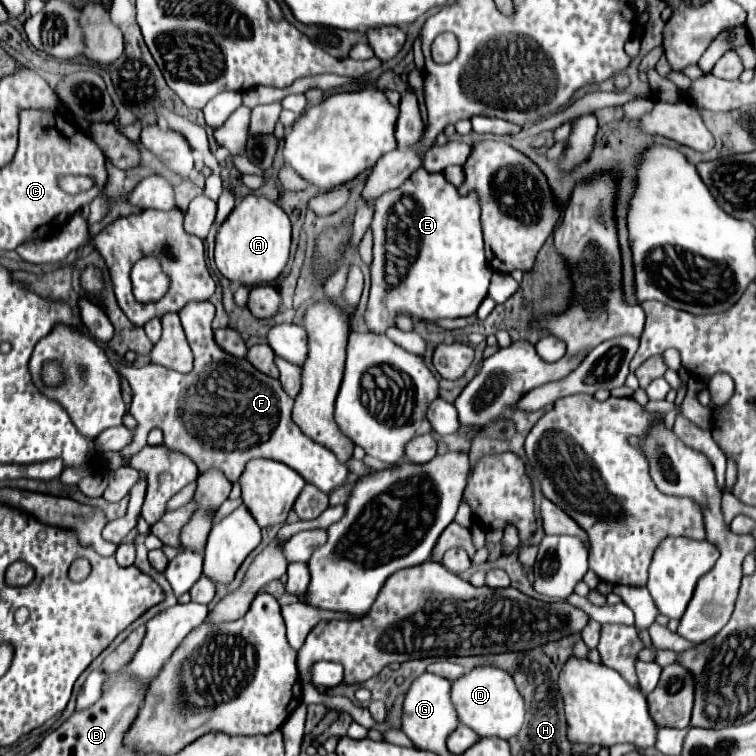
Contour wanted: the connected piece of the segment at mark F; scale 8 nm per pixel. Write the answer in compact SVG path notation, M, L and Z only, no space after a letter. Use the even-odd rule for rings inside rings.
M188 302L180 312L180 322L188 344L194 352L194 368L188 374L164 368L160 364L146 364L142 368L122 366L122 376L132 388L130 414L138 422L132 430L132 442L120 450L124 460L130 460L146 446L148 432L160 428L164 432L164 446L190 456L198 470L206 470L196 480L194 500L198 509L190 522L182 528L180 540L188 550L202 552L208 532L212 528L212 514L222 506L232 490L230 480L238 480L246 462L252 458L274 458L294 468L306 482L316 484L322 492L330 494L336 486L344 484L348 476L346 464L338 462L330 450L316 444L292 422L294 400L282 390L280 382L258 372L246 358L236 358L224 352L212 332L216 308L212 302ZM230 366L232 366L232 392L230 392ZM184 398L184 404L182 404ZM216 470L228 474L228 478Z

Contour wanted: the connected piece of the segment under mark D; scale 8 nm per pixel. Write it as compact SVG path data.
M478 666L460 676L452 682L450 688L450 700L456 708L460 724L472 728L478 736L496 736L502 740L508 740L510 736L518 734L518 728L522 728L524 720L524 700L514 688L514 680L508 672L502 672L494 666Z

